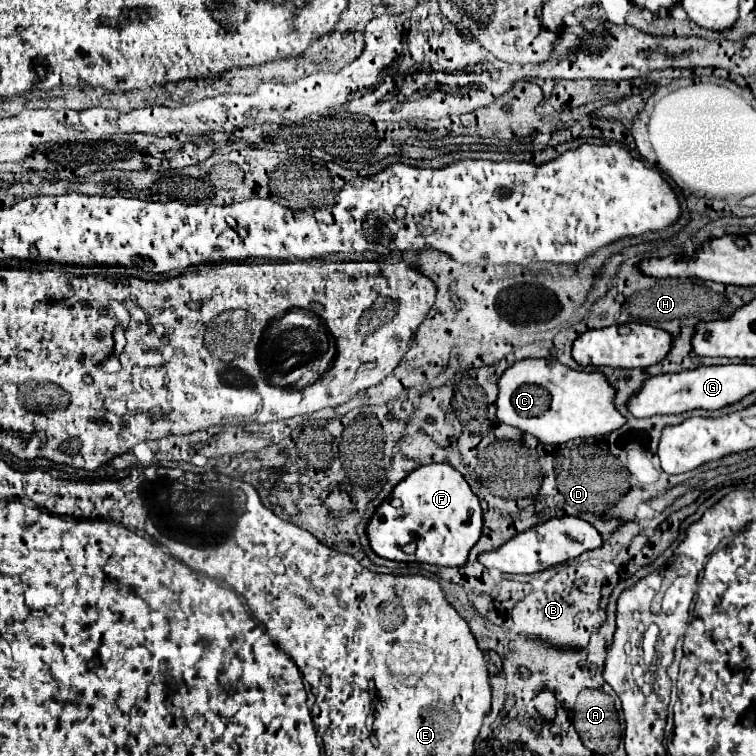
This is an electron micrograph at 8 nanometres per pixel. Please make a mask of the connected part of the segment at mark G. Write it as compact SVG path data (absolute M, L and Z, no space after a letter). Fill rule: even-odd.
M752 364L698 366L692 370L658 374L644 380L640 390L628 398L626 408L634 418L648 418L654 414L680 414L694 408L716 410L734 404L736 400L744 398L748 392L752 392Z

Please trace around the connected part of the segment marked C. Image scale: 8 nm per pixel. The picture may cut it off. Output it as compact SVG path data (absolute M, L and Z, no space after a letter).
M526 358L514 362L504 374L498 378L498 402L496 402L496 420L502 424L514 426L526 434L532 434L542 444L564 444L576 438L604 436L618 430L626 418L614 410L614 390L606 382L602 372L578 372L566 368L560 362L548 362L544 358Z

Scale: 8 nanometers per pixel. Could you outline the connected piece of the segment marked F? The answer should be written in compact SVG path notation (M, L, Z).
M448 464L420 466L394 486L392 496L402 500L400 508L378 506L366 526L370 548L378 556L438 566L466 564L468 552L482 532L482 508L460 472Z

